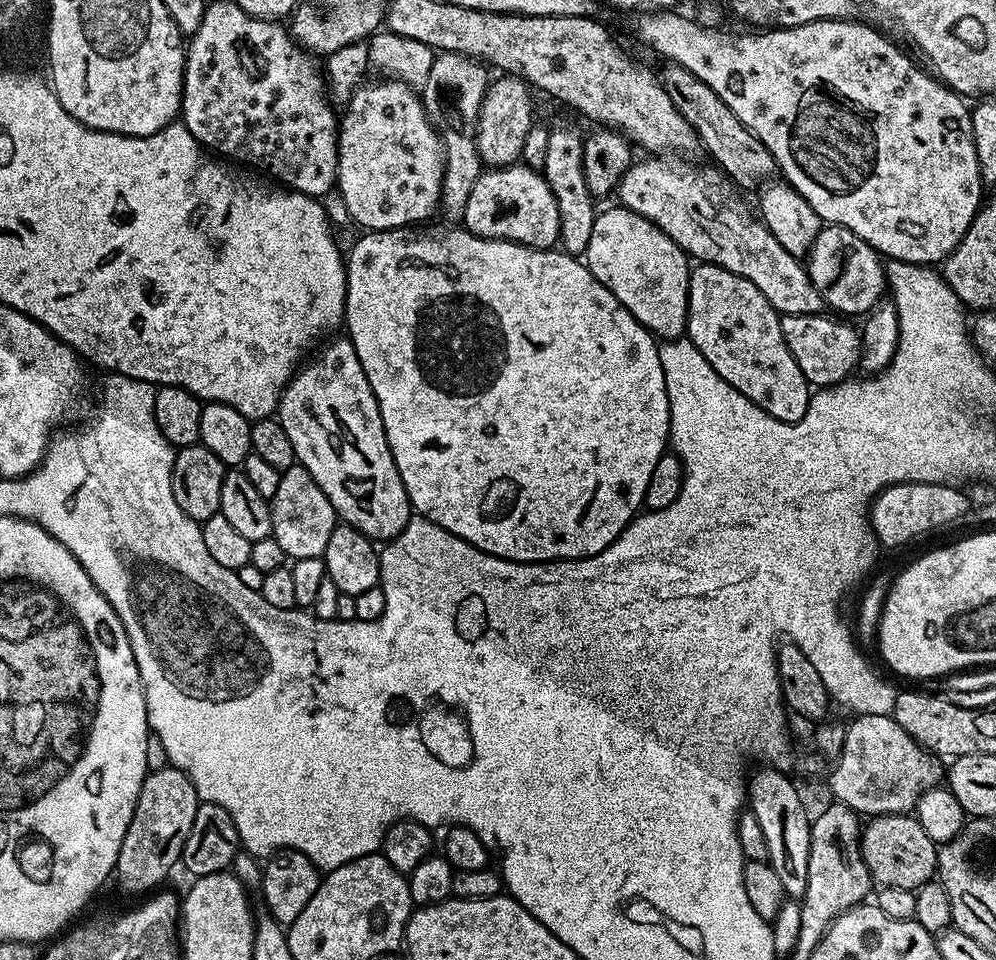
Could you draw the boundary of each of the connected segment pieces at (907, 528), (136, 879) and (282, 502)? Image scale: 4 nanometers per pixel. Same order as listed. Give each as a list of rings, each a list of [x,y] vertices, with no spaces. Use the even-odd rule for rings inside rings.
[[[910,482],[895,484],[876,495],[870,505],[870,523],[877,541],[888,548],[908,544],[915,536],[936,532],[955,520],[960,520],[968,512],[968,496],[956,484],[927,484]]]
[[[169,766],[149,772],[144,777],[114,869],[114,880],[120,883],[122,891],[148,894],[163,885],[160,883],[171,874],[172,867],[181,863],[180,855],[186,846],[186,834],[190,834],[194,814],[198,814],[201,802],[194,790],[194,782],[182,770]]]
[[[300,463],[280,474],[278,494],[274,494],[270,507],[272,536],[278,542],[278,546],[282,546],[285,557],[292,560],[323,557],[326,542],[330,542],[330,534],[336,529],[338,517],[334,506],[330,506],[330,498],[322,494],[318,482],[310,478],[310,474]]]

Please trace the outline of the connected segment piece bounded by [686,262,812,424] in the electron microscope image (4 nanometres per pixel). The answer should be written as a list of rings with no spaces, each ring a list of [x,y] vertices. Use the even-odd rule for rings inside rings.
[[[697,263],[688,277],[688,322],[687,339],[710,362],[710,366],[738,394],[750,398],[754,406],[766,410],[774,418],[787,424],[798,422],[806,414],[808,403],[812,401],[812,392],[802,370],[798,370],[798,362],[794,362],[794,354],[790,354],[790,346],[786,346],[786,338],[782,338],[780,313],[766,302],[762,290],[754,286],[746,278],[734,274],[717,264]]]

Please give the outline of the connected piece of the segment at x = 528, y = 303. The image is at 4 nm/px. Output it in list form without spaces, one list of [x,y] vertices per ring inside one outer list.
[[[409,226],[409,227],[406,227],[406,228],[391,228],[391,229],[390,229],[390,230],[382,230],[382,231],[381,231],[381,232],[369,232],[369,231],[365,231],[365,232],[364,232],[364,233],[363,233],[363,235],[364,235],[364,237],[362,237],[362,238],[361,238],[361,240],[360,240],[360,241],[358,241],[358,242],[357,242],[357,244],[356,244],[356,245],[354,245],[354,246],[353,246],[353,248],[352,248],[352,253],[350,253],[350,254],[349,254],[349,253],[347,253],[347,256],[346,256],[346,267],[347,267],[347,269],[348,269],[348,285],[347,285],[347,286],[346,286],[346,306],[345,306],[345,307],[344,307],[344,318],[343,318],[343,323],[344,323],[344,324],[345,324],[345,325],[346,325],[346,328],[347,328],[347,324],[348,324],[348,332],[346,332],[346,336],[347,336],[347,339],[349,339],[349,340],[351,340],[351,342],[352,342],[352,345],[353,345],[353,346],[354,346],[354,350],[355,350],[355,351],[356,351],[356,353],[357,353],[357,354],[358,354],[358,362],[362,362],[362,370],[366,370],[366,378],[367,378],[367,379],[368,379],[368,381],[369,381],[369,382],[370,382],[370,390],[374,390],[374,398],[375,398],[375,399],[376,399],[376,401],[377,401],[377,402],[378,402],[378,410],[379,410],[379,411],[380,411],[380,413],[381,413],[381,414],[382,414],[382,426],[383,426],[383,427],[384,427],[384,429],[385,429],[385,430],[386,430],[386,442],[387,442],[387,443],[388,443],[388,445],[389,445],[389,446],[390,446],[390,454],[394,454],[394,466],[398,466],[398,474],[399,474],[399,475],[400,475],[400,477],[401,477],[401,478],[402,478],[402,486],[406,486],[406,494],[407,494],[407,495],[408,495],[408,501],[409,501],[409,502],[411,502],[411,503],[412,503],[412,507],[413,507],[413,509],[415,509],[415,511],[416,511],[416,512],[417,512],[417,513],[419,513],[419,515],[421,515],[421,516],[423,516],[423,517],[424,517],[424,519],[425,519],[425,520],[429,520],[429,521],[430,521],[430,522],[434,522],[434,523],[435,523],[435,524],[437,524],[437,525],[438,525],[438,526],[442,526],[442,527],[443,527],[443,528],[445,528],[445,530],[446,530],[446,531],[448,531],[448,532],[449,532],[449,533],[450,533],[450,534],[454,534],[454,535],[455,535],[455,536],[457,536],[457,537],[458,537],[458,538],[462,538],[462,539],[463,539],[463,540],[465,540],[465,541],[466,541],[466,542],[470,542],[470,546],[474,546],[474,547],[475,547],[475,548],[477,548],[477,549],[478,549],[478,550],[482,550],[482,551],[483,551],[483,552],[485,552],[485,553],[486,553],[486,554],[494,554],[494,555],[495,555],[495,556],[497,556],[497,557],[498,557],[498,558],[502,558],[502,559],[503,559],[503,560],[513,560],[513,561],[514,561],[514,562],[518,562],[518,563],[519,563],[519,564],[542,564],[542,563],[544,563],[544,561],[546,561],[546,560],[584,560],[584,559],[586,559],[586,558],[587,558],[587,557],[588,557],[588,556],[593,556],[593,555],[594,555],[594,554],[598,554],[598,553],[599,553],[599,552],[601,552],[601,551],[602,551],[602,550],[606,550],[606,546],[610,546],[610,545],[611,545],[611,544],[612,544],[612,543],[613,543],[613,542],[614,542],[614,541],[616,541],[616,539],[618,539],[618,537],[619,537],[619,536],[620,536],[620,531],[622,531],[622,529],[623,529],[623,528],[624,528],[624,527],[626,527],[626,526],[627,526],[627,525],[628,525],[628,524],[629,524],[629,522],[630,522],[630,521],[632,521],[632,518],[633,518],[633,516],[635,516],[635,515],[637,515],[637,513],[639,513],[639,512],[640,512],[640,511],[641,511],[641,508],[642,508],[642,505],[643,505],[643,502],[644,502],[644,495],[645,495],[645,494],[646,494],[646,486],[650,486],[650,474],[654,474],[654,466],[655,466],[655,465],[656,465],[656,463],[658,463],[658,458],[662,458],[662,457],[663,457],[663,456],[664,456],[664,455],[665,455],[665,453],[666,453],[666,449],[667,449],[667,448],[668,448],[668,447],[669,447],[669,444],[670,444],[670,441],[669,441],[669,439],[668,439],[668,427],[669,427],[669,426],[670,426],[670,406],[669,406],[669,405],[668,405],[668,395],[667,395],[667,394],[666,394],[666,378],[665,378],[665,377],[664,377],[664,375],[663,375],[663,374],[662,374],[662,358],[661,358],[661,357],[660,357],[660,344],[659,344],[659,343],[658,343],[658,340],[657,340],[657,337],[656,337],[656,336],[655,336],[655,335],[653,335],[653,333],[651,333],[651,332],[649,332],[649,331],[648,331],[648,329],[646,329],[646,328],[643,328],[643,326],[641,326],[641,324],[640,324],[640,323],[638,323],[638,322],[637,322],[637,321],[636,321],[636,319],[635,319],[635,318],[634,318],[634,314],[630,314],[630,310],[626,310],[626,306],[622,306],[622,302],[618,302],[618,298],[614,298],[614,294],[613,294],[613,293],[612,293],[612,291],[610,291],[610,289],[609,289],[609,288],[607,288],[607,287],[606,287],[606,286],[602,286],[602,282],[598,282],[598,278],[594,278],[594,274],[593,274],[593,273],[592,273],[592,271],[590,271],[590,270],[589,270],[589,269],[588,269],[588,265],[587,265],[587,263],[585,263],[585,261],[584,261],[584,260],[583,260],[583,259],[580,259],[580,258],[577,258],[577,257],[575,257],[575,256],[571,256],[571,254],[570,254],[570,253],[569,253],[569,252],[565,252],[565,251],[563,251],[563,250],[557,250],[557,249],[556,249],[556,248],[531,248],[531,247],[530,247],[530,246],[526,246],[526,245],[525,245],[525,244],[515,244],[515,243],[514,243],[514,242],[510,242],[510,241],[509,241],[509,240],[491,240],[491,239],[490,239],[490,238],[477,238],[477,236],[475,236],[475,235],[474,235],[474,234],[470,234],[470,233],[469,233],[469,232],[467,232],[467,231],[466,231],[466,230],[465,230],[465,228],[463,228],[463,227],[462,227],[462,226],[444,226],[444,227],[448,227],[448,228],[424,228],[424,227],[428,227],[428,226]]]

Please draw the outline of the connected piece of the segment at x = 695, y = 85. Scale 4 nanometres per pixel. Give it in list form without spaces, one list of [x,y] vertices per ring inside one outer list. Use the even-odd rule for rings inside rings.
[[[672,64],[669,65],[668,68],[665,74],[662,74],[664,89],[670,94],[670,98],[677,110],[679,110],[679,112],[684,115],[686,121],[693,126],[696,135],[698,135],[701,147],[704,150],[706,148],[707,152],[715,159],[713,160],[715,165],[720,168],[725,175],[731,177],[734,184],[742,188],[762,179],[762,181],[769,179],[770,177],[768,176],[772,172],[774,174],[777,171],[777,166],[776,160],[773,158],[773,155],[770,154],[769,150],[766,149],[765,144],[749,131],[748,127],[726,106],[725,102],[722,101],[722,98],[719,98],[714,90],[706,86],[701,80],[694,78],[689,71],[685,70],[685,68],[680,65]]]

